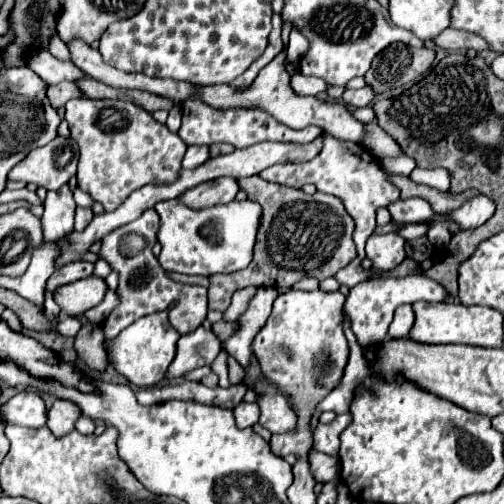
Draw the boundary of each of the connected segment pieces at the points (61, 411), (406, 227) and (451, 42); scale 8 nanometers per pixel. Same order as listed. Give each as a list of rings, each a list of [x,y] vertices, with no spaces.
[[[56,400],[52,408],[48,410],[48,422],[46,426],[56,434],[64,436],[70,430],[74,430],[74,422],[80,418],[80,408],[76,404],[66,402],[66,400]]]
[[[400,224],[398,234],[400,234],[404,240],[414,240],[414,238],[426,236],[426,230],[428,230],[426,224]]]
[[[446,28],[432,42],[438,48],[444,48],[444,50],[468,50],[468,48],[474,48],[476,52],[482,52],[488,46],[480,36],[464,32],[464,30],[454,30],[454,28]]]

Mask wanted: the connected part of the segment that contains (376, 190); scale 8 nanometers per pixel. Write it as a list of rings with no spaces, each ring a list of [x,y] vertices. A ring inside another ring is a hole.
[[[324,134],[322,152],[314,160],[302,162],[302,164],[276,164],[276,166],[270,166],[268,170],[262,170],[260,178],[264,178],[266,182],[276,182],[276,184],[290,186],[290,188],[302,188],[304,184],[314,184],[318,188],[318,192],[334,194],[336,198],[340,198],[346,212],[356,222],[354,242],[356,242],[356,248],[358,248],[358,258],[352,260],[346,268],[342,268],[336,274],[336,280],[340,284],[346,284],[348,288],[352,288],[358,282],[370,280],[374,274],[380,273],[378,270],[362,268],[362,260],[366,258],[364,244],[366,244],[366,238],[376,228],[376,210],[378,208],[388,208],[388,204],[396,202],[400,198],[400,190],[388,180],[388,176],[378,166],[378,160],[364,146],[332,138],[332,134]]]

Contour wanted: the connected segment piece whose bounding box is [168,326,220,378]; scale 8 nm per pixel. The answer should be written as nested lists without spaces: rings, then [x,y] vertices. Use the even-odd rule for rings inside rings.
[[[202,326],[190,334],[184,334],[178,340],[178,350],[176,358],[170,364],[168,378],[180,378],[186,372],[200,368],[200,366],[210,366],[212,360],[220,352],[220,340],[214,336],[212,330],[204,330]]]

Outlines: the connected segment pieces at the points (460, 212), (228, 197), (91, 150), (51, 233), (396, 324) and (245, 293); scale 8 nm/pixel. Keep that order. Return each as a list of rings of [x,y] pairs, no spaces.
[[[478,194],[466,200],[458,210],[442,214],[442,218],[456,222],[460,230],[474,230],[482,226],[492,214],[494,214],[494,202],[488,200],[484,194]]]
[[[216,178],[210,182],[204,182],[180,196],[180,202],[184,202],[190,208],[208,208],[214,204],[226,204],[232,202],[238,194],[240,186],[232,178]]]
[[[74,98],[66,104],[66,122],[80,150],[78,186],[100,202],[104,210],[116,210],[140,186],[174,182],[178,178],[186,152],[184,142],[140,106],[124,100]]]
[[[64,184],[56,192],[48,192],[44,200],[44,216],[42,216],[42,234],[44,240],[60,240],[74,230],[74,210],[76,202],[72,198],[72,190]]]
[[[398,306],[396,314],[394,314],[394,320],[388,328],[388,340],[398,340],[398,338],[408,336],[412,324],[414,324],[412,308],[410,306]]]
[[[242,288],[242,290],[238,290],[238,292],[232,296],[232,302],[230,302],[228,310],[224,312],[222,320],[224,320],[224,322],[236,322],[238,316],[248,308],[248,302],[250,302],[250,298],[254,296],[254,292],[256,292],[256,288]]]

